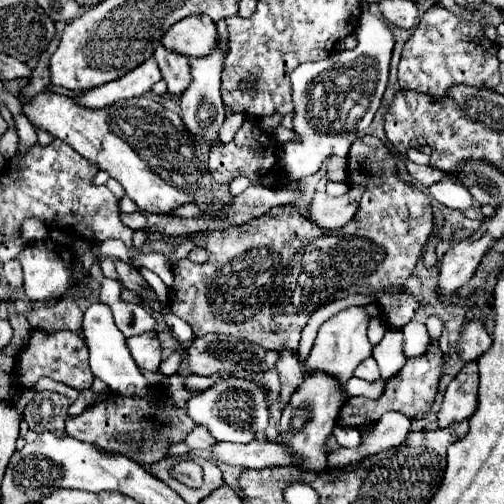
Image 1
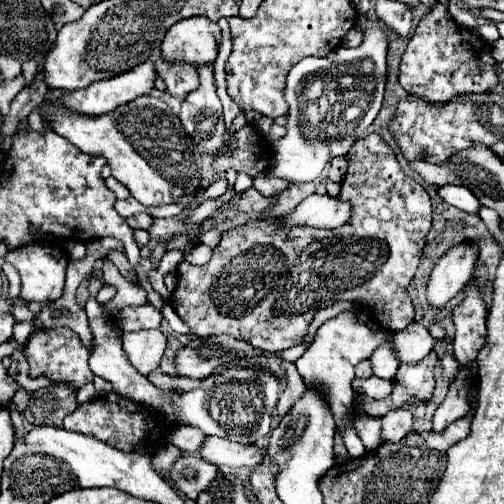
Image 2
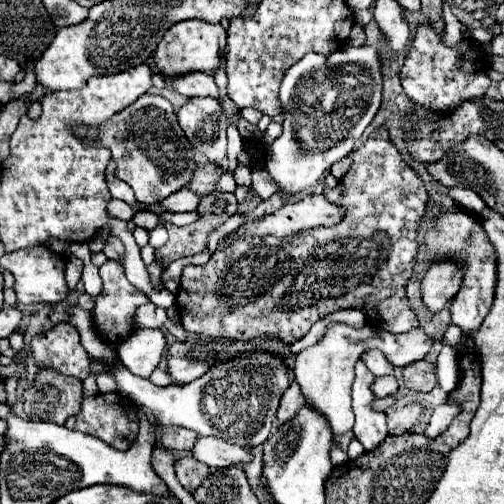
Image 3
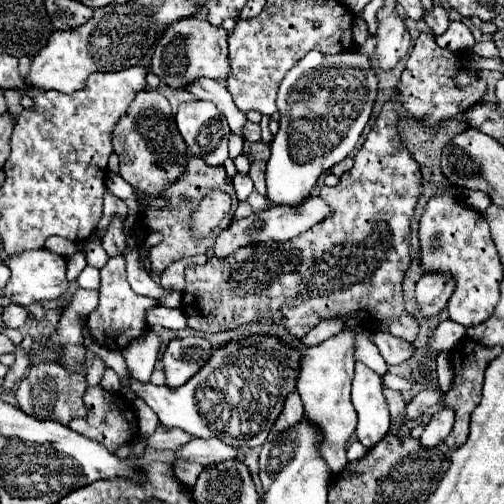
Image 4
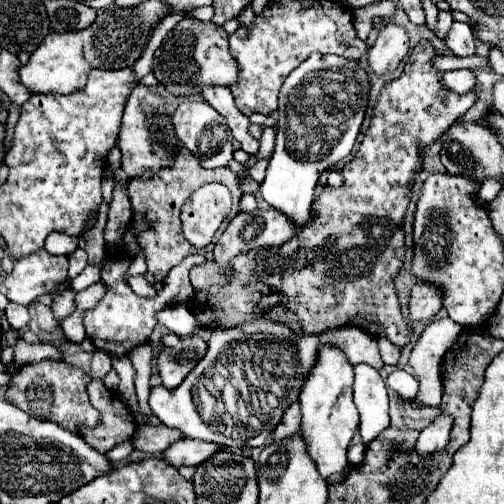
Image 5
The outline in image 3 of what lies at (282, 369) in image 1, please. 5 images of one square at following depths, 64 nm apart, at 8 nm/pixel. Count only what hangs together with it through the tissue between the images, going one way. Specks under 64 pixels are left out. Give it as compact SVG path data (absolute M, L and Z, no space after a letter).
M292 382L292 384L286 388L284 396L280 398L280 406L278 406L278 412L276 412L278 420L280 420L280 422L290 420L292 416L296 416L298 408L300 408L302 404L304 404L304 396L302 396L302 392L300 392L300 386L298 386L296 382Z

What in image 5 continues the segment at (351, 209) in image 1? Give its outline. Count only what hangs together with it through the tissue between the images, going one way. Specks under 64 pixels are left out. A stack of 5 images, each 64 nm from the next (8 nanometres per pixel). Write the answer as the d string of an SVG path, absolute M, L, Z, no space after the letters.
M274 208L268 210L254 210L248 214L236 214L234 220L230 220L230 224L226 226L226 230L222 232L218 244L214 246L214 256L216 262L220 264L220 268L230 274L230 260L242 252L248 250L258 250L258 248L268 248L272 246L280 246L284 242L288 242L290 238L294 238L298 234L300 228L296 228L296 224L292 224L292 220L288 220L288 216L284 216L282 212L276 212Z

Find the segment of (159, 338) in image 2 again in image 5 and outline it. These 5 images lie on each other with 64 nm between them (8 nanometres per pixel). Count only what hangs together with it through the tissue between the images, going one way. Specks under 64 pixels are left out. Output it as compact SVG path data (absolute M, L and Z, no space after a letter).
M144 344L144 346L138 346L134 348L130 354L128 354L134 370L136 370L136 378L134 378L134 384L136 384L136 394L138 394L138 406L140 406L140 414L146 416L146 418L152 418L152 410L148 408L148 394L150 394L150 374L152 374L152 358L154 358L154 348L152 344Z

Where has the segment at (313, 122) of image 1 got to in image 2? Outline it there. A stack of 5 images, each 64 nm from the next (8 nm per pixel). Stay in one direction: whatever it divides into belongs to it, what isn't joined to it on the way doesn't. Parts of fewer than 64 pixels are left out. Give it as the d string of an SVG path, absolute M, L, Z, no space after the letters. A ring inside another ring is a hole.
M370 18L360 26L364 40L358 48L336 48L324 58L304 58L300 60L288 74L286 80L286 102L290 104L288 110L288 134L282 140L274 142L274 158L270 172L278 178L286 178L294 184L298 182L310 182L320 176L324 170L324 164L328 164L336 156L346 156L350 146L366 134L366 128L374 122L374 118L380 112L382 96L386 88L386 54L388 54L388 34ZM320 76L320 98L310 98L312 82Z

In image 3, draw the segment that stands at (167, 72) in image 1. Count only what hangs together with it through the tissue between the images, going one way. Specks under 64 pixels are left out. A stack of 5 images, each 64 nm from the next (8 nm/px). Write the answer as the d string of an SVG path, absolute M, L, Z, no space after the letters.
M192 72L192 76L180 76L180 80L168 80L166 82L182 96L192 98L192 96L214 96L218 98L218 88L216 82L210 74L204 72Z

